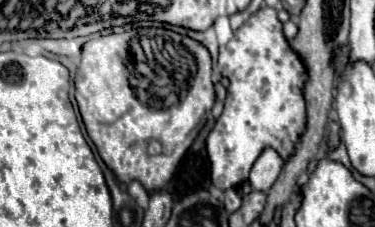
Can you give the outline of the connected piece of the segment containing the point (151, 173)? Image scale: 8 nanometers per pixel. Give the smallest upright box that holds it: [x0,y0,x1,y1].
[75,28,215,194]

